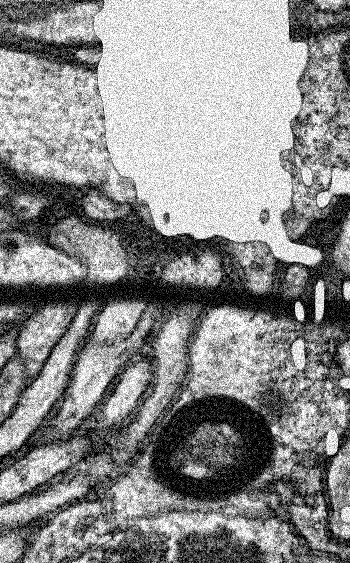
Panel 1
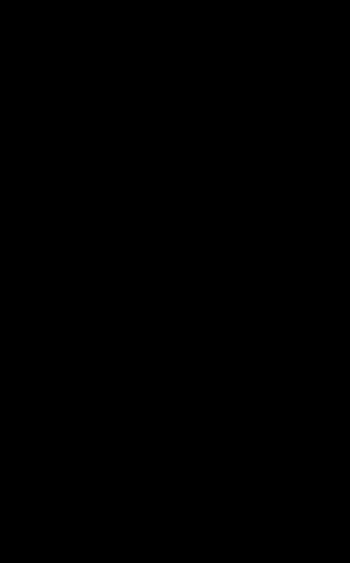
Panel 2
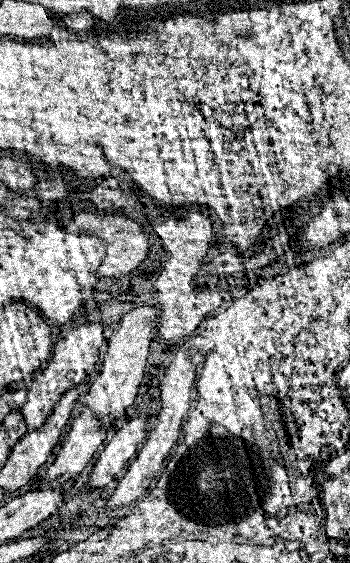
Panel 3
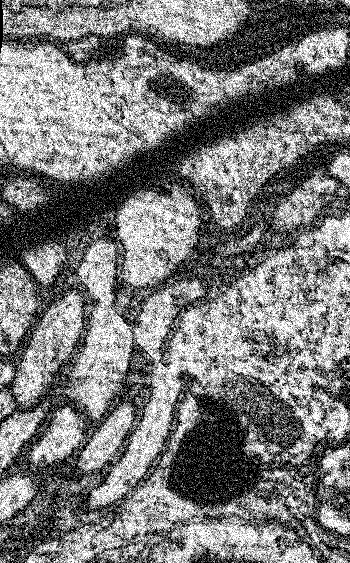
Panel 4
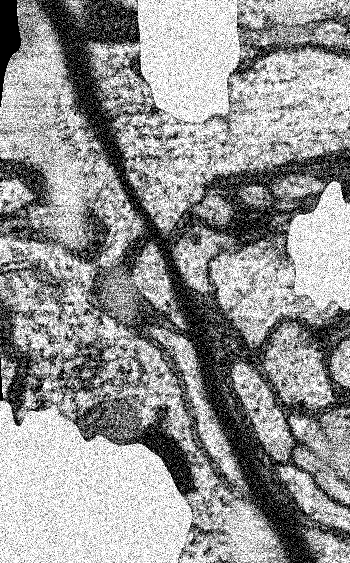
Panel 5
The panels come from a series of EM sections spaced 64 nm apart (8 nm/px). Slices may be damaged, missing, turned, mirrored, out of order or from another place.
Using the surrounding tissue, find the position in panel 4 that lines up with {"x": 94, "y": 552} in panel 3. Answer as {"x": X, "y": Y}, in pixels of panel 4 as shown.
{"x": 91, "y": 539}

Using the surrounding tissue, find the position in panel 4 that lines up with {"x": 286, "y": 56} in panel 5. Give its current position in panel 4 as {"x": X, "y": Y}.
{"x": 36, "y": 48}

